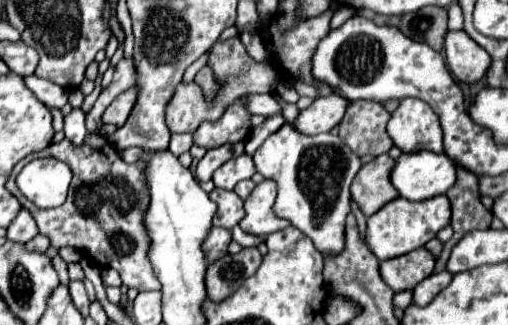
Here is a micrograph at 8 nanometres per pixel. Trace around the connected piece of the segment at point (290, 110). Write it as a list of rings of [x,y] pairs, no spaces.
[[[276,95],[275,98],[282,107],[282,113],[283,116],[285,116],[286,122],[292,124],[299,113],[297,105],[287,104],[286,102],[283,101],[280,95]]]

